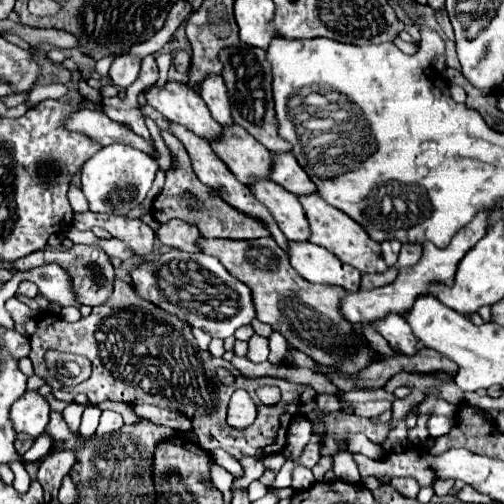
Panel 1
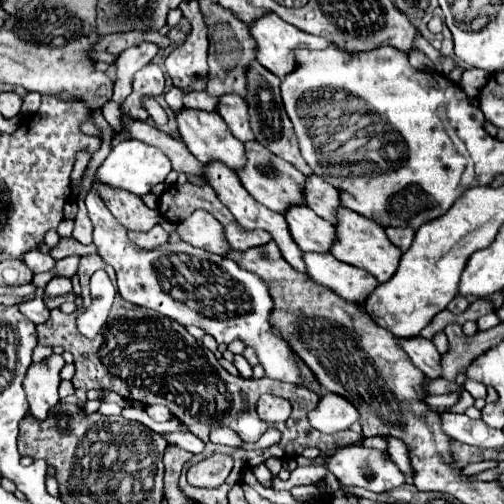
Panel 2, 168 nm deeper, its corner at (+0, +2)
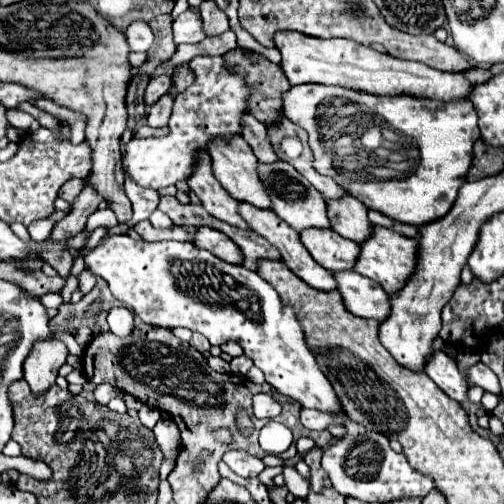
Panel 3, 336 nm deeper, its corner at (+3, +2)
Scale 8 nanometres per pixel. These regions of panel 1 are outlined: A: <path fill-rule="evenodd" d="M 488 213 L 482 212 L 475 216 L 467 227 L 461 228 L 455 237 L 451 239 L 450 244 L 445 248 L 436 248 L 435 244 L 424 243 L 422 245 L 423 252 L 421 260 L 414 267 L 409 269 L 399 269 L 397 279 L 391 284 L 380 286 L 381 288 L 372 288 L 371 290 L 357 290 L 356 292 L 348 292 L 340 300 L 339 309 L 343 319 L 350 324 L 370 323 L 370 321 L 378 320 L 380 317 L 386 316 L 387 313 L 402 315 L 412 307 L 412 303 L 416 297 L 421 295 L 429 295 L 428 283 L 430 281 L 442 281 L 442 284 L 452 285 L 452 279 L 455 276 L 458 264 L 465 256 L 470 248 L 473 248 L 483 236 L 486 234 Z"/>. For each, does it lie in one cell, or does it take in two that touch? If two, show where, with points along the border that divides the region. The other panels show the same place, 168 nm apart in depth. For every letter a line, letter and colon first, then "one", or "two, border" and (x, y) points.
A: one

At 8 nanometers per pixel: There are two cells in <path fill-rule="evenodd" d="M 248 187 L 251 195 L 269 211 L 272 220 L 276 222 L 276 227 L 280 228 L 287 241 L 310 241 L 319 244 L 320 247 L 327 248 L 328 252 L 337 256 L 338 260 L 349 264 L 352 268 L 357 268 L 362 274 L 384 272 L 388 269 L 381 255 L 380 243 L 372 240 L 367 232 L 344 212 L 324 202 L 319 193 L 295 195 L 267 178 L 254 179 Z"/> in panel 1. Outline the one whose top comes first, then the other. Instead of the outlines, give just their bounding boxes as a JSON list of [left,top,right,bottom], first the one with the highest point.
[[248,178,310,241],[297,193,388,274]]

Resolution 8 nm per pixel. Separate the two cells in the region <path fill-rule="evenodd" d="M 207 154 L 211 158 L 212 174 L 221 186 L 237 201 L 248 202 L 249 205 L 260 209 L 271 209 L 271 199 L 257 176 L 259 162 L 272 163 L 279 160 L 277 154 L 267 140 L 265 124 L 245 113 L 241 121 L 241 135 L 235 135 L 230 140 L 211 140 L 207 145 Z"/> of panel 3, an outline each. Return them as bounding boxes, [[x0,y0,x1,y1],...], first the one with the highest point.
[[241,113,279,163],[207,135,271,209]]

